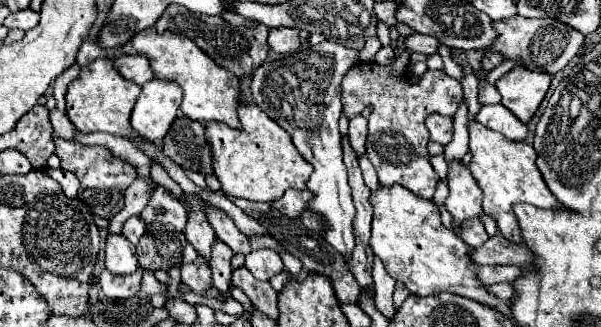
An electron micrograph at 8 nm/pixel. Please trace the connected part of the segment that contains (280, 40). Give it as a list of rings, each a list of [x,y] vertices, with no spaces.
[[[272,29],[268,35],[268,45],[276,53],[292,53],[300,47],[300,37],[296,29]]]

